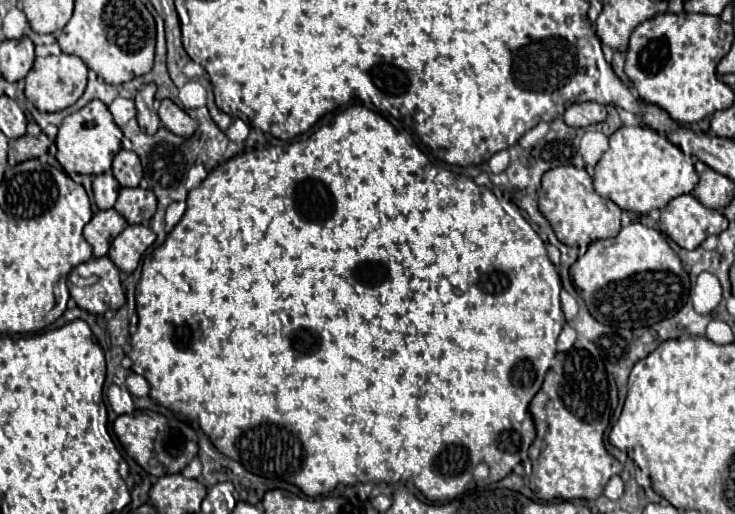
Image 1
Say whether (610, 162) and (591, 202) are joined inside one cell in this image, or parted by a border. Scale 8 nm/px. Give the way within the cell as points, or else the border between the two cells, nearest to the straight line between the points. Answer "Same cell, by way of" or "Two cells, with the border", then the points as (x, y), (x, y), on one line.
Two cells, with the border (591, 173), (595, 191), (601, 197), (613, 201), (622, 210)

